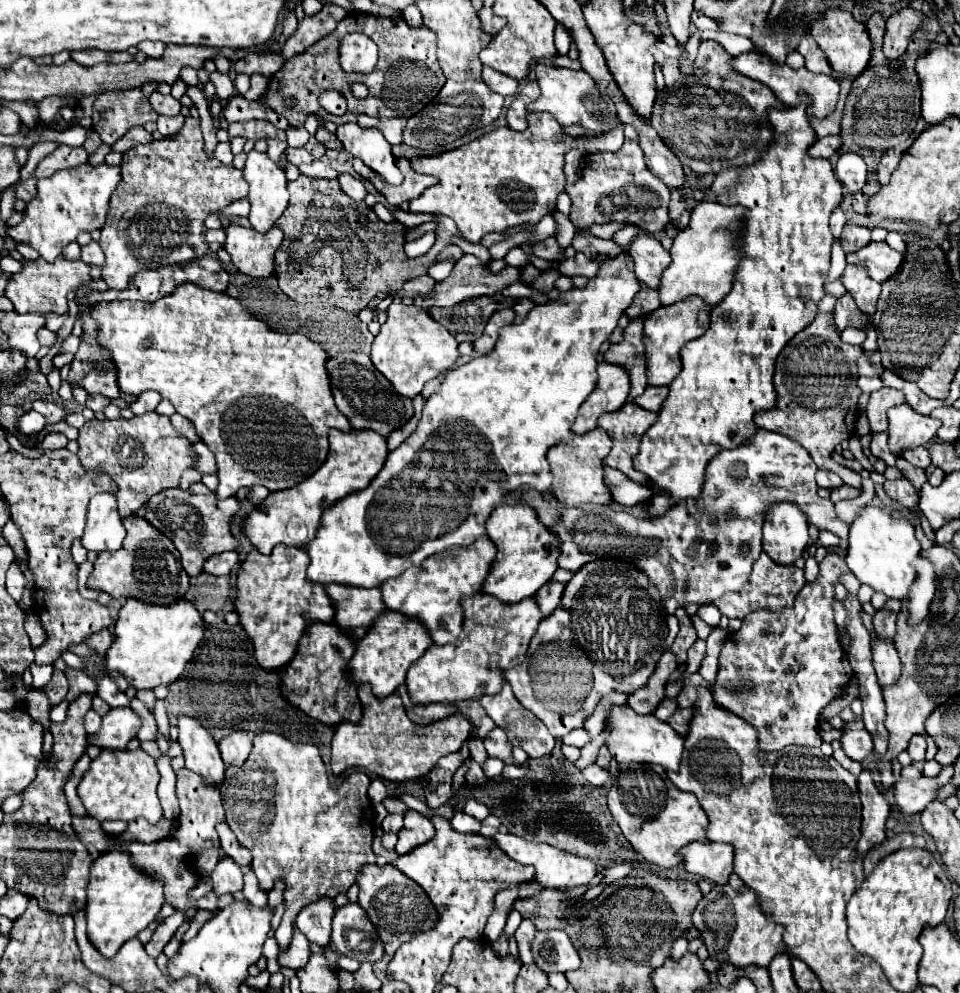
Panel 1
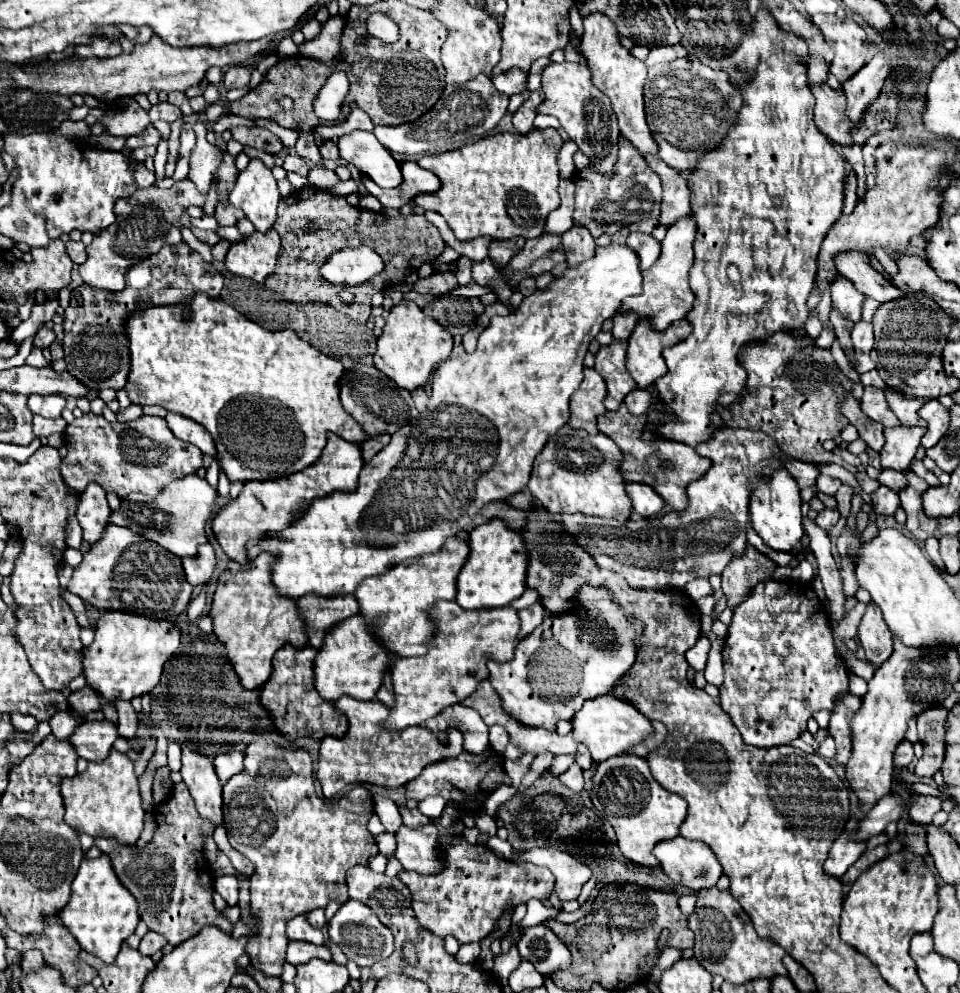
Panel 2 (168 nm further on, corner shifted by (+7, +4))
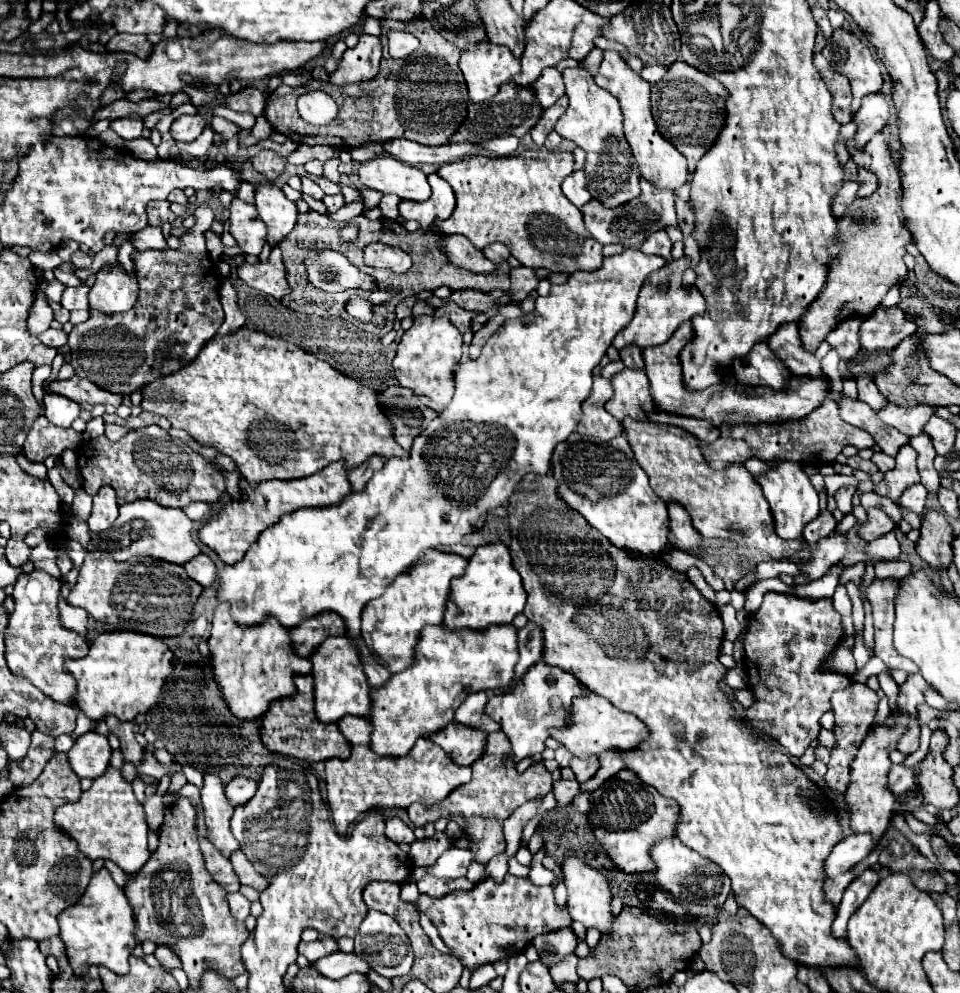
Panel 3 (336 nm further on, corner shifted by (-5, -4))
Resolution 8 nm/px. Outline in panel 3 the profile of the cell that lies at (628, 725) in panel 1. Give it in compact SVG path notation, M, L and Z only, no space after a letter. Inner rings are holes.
M588 694L582 698L574 698L574 706L570 712L570 726L566 730L552 730L550 736L562 742L568 750L572 750L574 756L590 760L600 758L600 754L608 750L624 750L624 752L634 750L638 748L638 744L642 744L642 740L646 740L646 736L650 736L650 732L636 716L618 710L614 704L610 704L606 698L598 694Z

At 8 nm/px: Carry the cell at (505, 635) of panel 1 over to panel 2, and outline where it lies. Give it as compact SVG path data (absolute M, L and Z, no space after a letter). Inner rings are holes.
M438 600L438 604L428 610L428 616L436 624L436 634L428 652L416 658L394 660L390 666L396 706L382 722L384 730L400 732L408 726L424 724L428 718L440 714L442 708L470 696L478 682L488 678L488 660L508 662L514 656L520 618L510 606L464 610L458 608L456 602Z

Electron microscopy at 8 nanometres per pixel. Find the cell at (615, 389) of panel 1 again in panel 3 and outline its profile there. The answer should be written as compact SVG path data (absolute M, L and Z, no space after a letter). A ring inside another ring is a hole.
M594 376L594 386L590 396L582 402L582 418L578 422L578 434L596 438L600 442L608 442L614 436L622 434L622 426L618 420L614 420L606 410L604 404L614 396L610 380L602 376Z

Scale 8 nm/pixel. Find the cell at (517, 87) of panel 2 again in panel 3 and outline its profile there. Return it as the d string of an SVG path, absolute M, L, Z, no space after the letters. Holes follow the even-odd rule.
M544 68L542 76L528 88L532 88L532 92L534 92L538 104L542 104L542 108L550 108L560 96L564 96L562 74L556 68Z

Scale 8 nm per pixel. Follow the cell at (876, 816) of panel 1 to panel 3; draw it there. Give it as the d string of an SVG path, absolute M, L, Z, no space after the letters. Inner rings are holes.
M848 870L848 872L840 874L840 876L834 876L832 880L826 880L826 882L824 882L826 900L830 900L832 904L838 906L840 900L842 900L842 894L844 894L844 890L846 890L846 886L848 886L852 880L854 880L854 870Z

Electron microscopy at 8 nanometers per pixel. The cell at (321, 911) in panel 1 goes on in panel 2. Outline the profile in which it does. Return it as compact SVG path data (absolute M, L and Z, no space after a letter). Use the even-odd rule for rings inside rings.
M296 916L288 924L288 940L302 940L302 942L312 942L312 944L324 944L324 934L318 928L312 928L304 916Z

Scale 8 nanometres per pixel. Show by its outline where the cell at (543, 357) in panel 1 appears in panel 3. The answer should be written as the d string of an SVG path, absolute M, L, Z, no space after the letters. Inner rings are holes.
M624 250L622 254L604 258L602 268L598 268L594 272L574 272L574 274L570 274L566 284L552 286L552 290L550 290L550 294L546 298L540 298L540 296L536 298L536 308L530 314L526 314L522 318L506 320L496 330L496 334L490 336L490 340L482 348L482 354L476 360L470 360L470 362L464 362L464 364L458 366L456 380L454 380L456 392L454 392L454 398L452 398L450 406L436 416L436 420L428 426L428 430L424 430L420 436L414 438L414 444L412 444L412 450L410 450L408 458L392 456L390 460L386 460L384 468L374 472L374 476L368 480L368 484L366 484L366 488L362 492L354 492L354 494L346 496L340 504L322 506L322 508L302 508L298 512L290 512L290 514L282 516L278 524L266 528L258 536L258 540L250 546L250 550L246 552L246 556L238 564L226 566L218 574L218 580L220 580L218 600L226 600L226 602L232 604L232 618L238 624L250 626L250 624L260 624L266 616L272 614L272 616L276 616L280 620L280 624L284 624L288 628L294 628L302 620L330 610L330 612L336 612L336 614L340 614L344 618L344 622L348 624L346 626L348 636L358 636L360 634L360 612L362 612L362 608L372 598L382 596L384 588L390 586L398 574L402 574L408 568L412 568L422 558L422 554L428 548L444 548L444 546L458 544L466 534L474 532L474 526L476 526L476 522L480 520L482 514L486 514L486 512L490 512L490 510L494 510L498 506L504 506L508 502L508 498L512 496L514 488L520 484L520 480L526 474L544 476L544 474L550 472L550 458L552 458L552 452L554 452L556 444L566 440L572 432L576 432L576 424L580 420L580 404L588 398L590 388L592 388L592 370L594 370L594 366L600 364L600 358L606 354L606 348L612 344L614 336L632 320L632 316L636 312L636 300L638 300L640 288L648 282L648 276L654 270L662 268L662 266L664 266L664 260L660 256L646 256L640 250Z

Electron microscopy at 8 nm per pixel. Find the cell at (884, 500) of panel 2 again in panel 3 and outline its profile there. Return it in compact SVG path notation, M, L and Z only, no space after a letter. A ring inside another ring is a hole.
M870 508L868 520L860 528L860 536L864 540L876 540L876 538L888 534L894 526L896 526L894 520L882 508Z

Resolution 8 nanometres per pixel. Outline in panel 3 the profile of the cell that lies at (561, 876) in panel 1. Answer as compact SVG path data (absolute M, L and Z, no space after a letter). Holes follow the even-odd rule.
M566 856L564 862L560 864L562 876L566 880L568 888L568 912L572 920L580 920L584 928L598 928L602 934L608 934L612 930L612 916L610 916L610 888L606 876L602 876L596 868L584 864L576 856Z

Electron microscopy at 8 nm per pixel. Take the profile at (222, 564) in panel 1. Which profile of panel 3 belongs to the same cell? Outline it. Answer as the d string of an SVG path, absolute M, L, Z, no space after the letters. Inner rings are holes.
M206 554L194 556L190 562L184 564L184 568L186 568L186 574L192 580L196 580L198 584L202 584L204 588L212 586L214 580L218 578L218 568L216 568L214 560L210 556L206 556Z

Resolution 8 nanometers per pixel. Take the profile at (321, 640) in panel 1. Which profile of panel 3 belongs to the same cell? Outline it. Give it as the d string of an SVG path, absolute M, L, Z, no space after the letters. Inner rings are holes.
M310 674L294 676L296 694L274 700L264 714L262 720L262 742L270 752L278 752L284 756L294 756L306 762L320 762L328 758L348 758L350 756L350 742L342 736L340 728L332 722L320 722L314 712L314 680Z

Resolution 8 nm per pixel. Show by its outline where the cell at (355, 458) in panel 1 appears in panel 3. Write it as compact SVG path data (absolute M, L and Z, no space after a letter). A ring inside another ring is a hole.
M334 462L322 468L318 474L300 478L300 480L270 480L258 486L248 486L242 482L244 498L240 502L228 504L216 518L212 518L202 530L200 540L202 544L210 546L226 564L236 564L242 560L250 544L262 534L270 524L276 524L282 514L294 512L306 506L332 506L342 502L348 494L352 494L352 484L348 480L348 470L342 462Z

